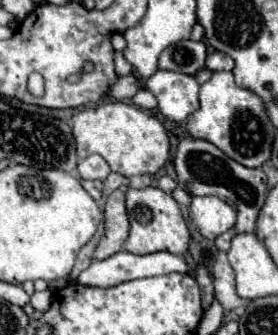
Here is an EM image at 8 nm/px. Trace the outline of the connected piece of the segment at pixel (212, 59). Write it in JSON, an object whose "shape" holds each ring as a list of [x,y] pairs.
{"shape":[[[212,52],[206,58],[206,68],[210,68],[212,72],[220,72],[220,70],[230,72],[234,68],[234,60],[224,52]]]}

